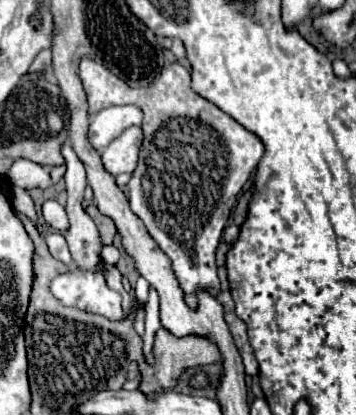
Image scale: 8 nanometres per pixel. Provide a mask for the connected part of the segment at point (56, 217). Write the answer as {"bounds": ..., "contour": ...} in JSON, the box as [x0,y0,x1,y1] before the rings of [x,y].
{"bounds":[42,201,68,231],"contour":[[[46,201],[42,205],[42,217],[44,221],[54,227],[56,231],[66,231],[68,229],[68,215],[66,209],[58,201]]]}

